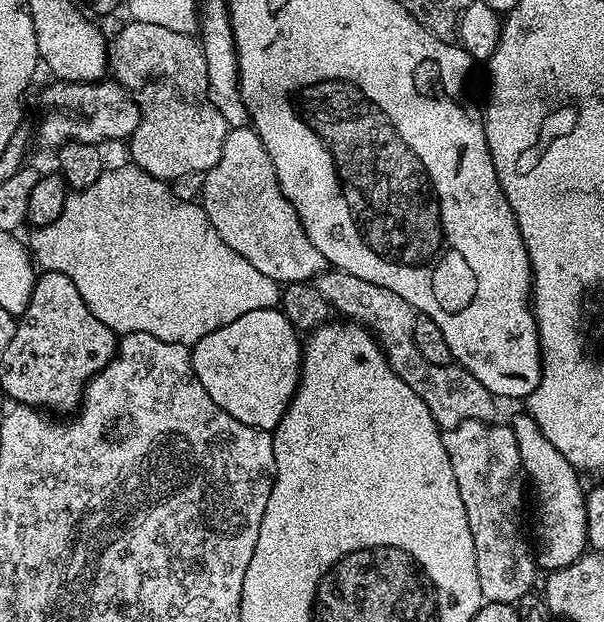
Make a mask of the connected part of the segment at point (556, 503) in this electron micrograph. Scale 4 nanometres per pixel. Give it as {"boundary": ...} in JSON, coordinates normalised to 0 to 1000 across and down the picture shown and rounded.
{"boundary":[[[861,661],[849,677],[844,677],[844,686],[854,701],[858,725],[864,732],[869,762],[877,768],[877,780],[887,785],[887,799],[894,807],[887,812],[887,870],[894,875],[894,884],[889,881],[884,889],[884,900],[896,916],[912,918],[916,915],[935,915],[944,905],[950,905],[960,895],[965,895],[974,876],[974,855],[970,854],[970,797],[969,781],[960,781],[962,762],[949,748],[940,743],[937,732],[897,699],[891,680],[882,670],[874,669],[873,662]]]}

